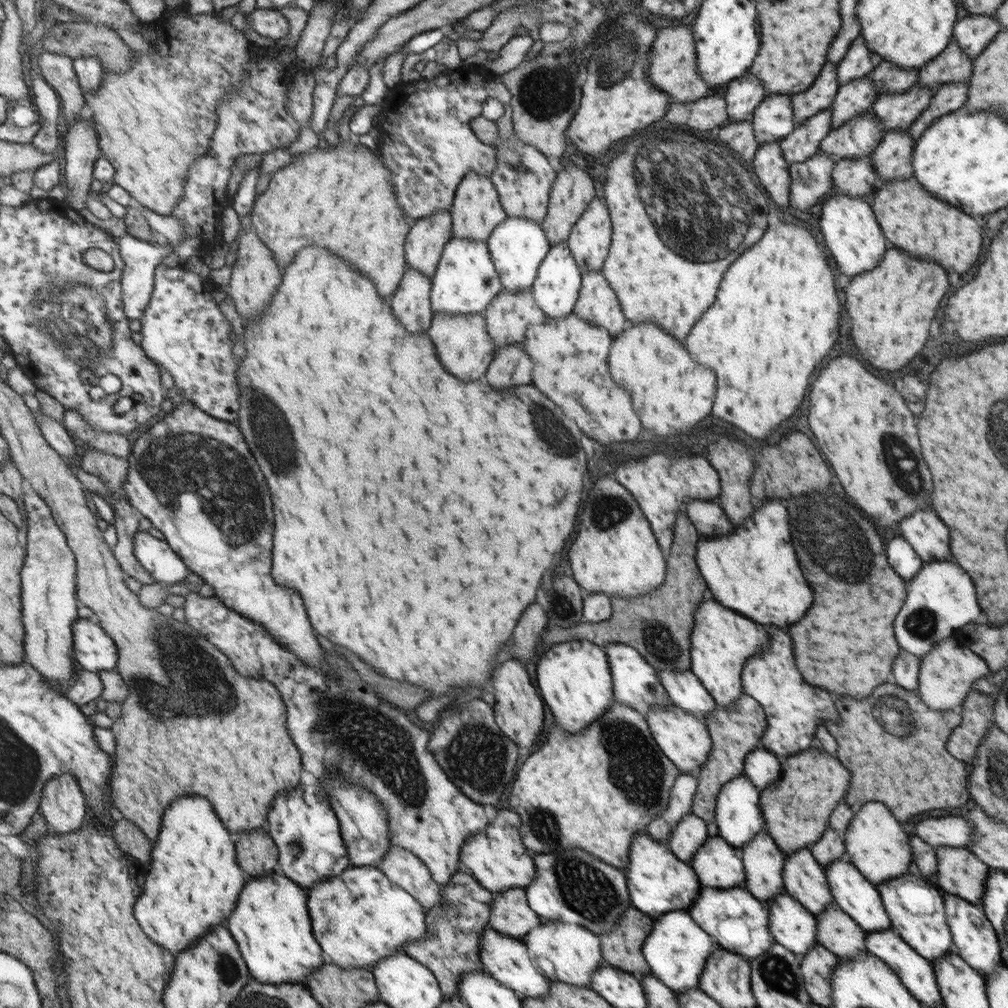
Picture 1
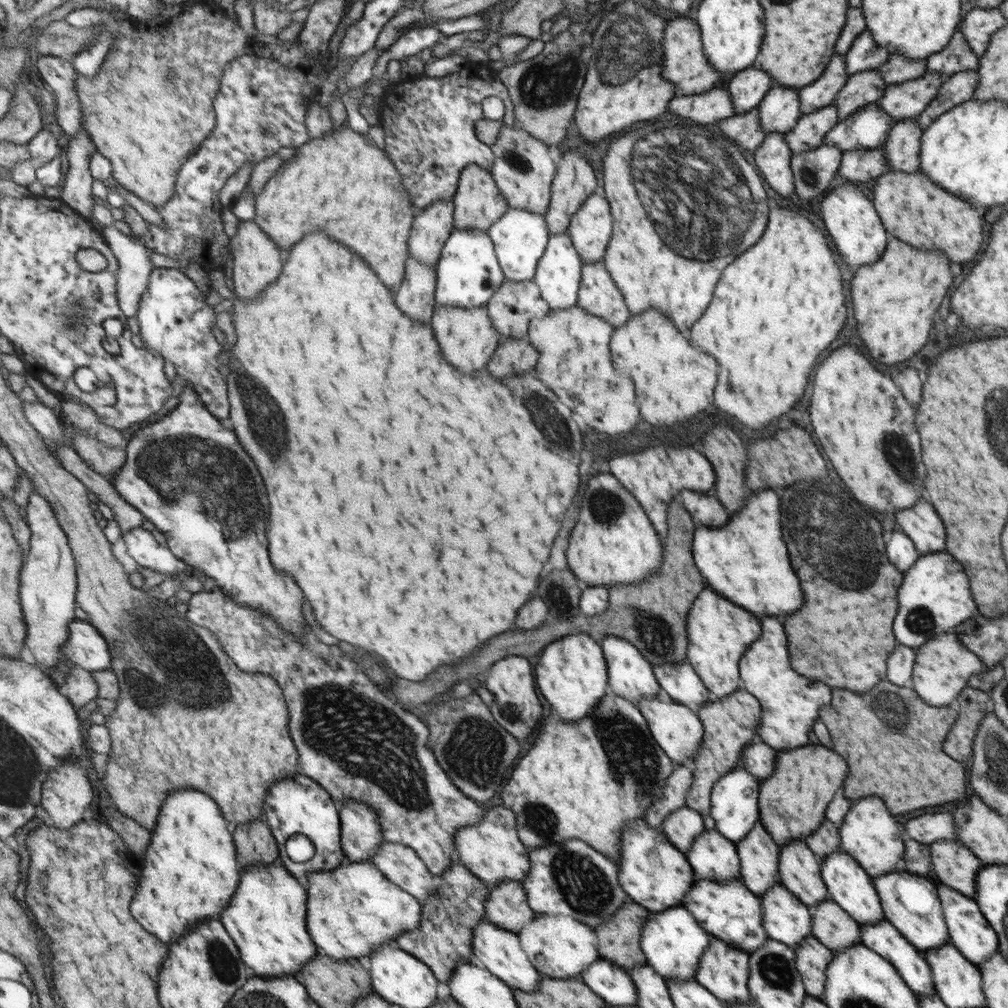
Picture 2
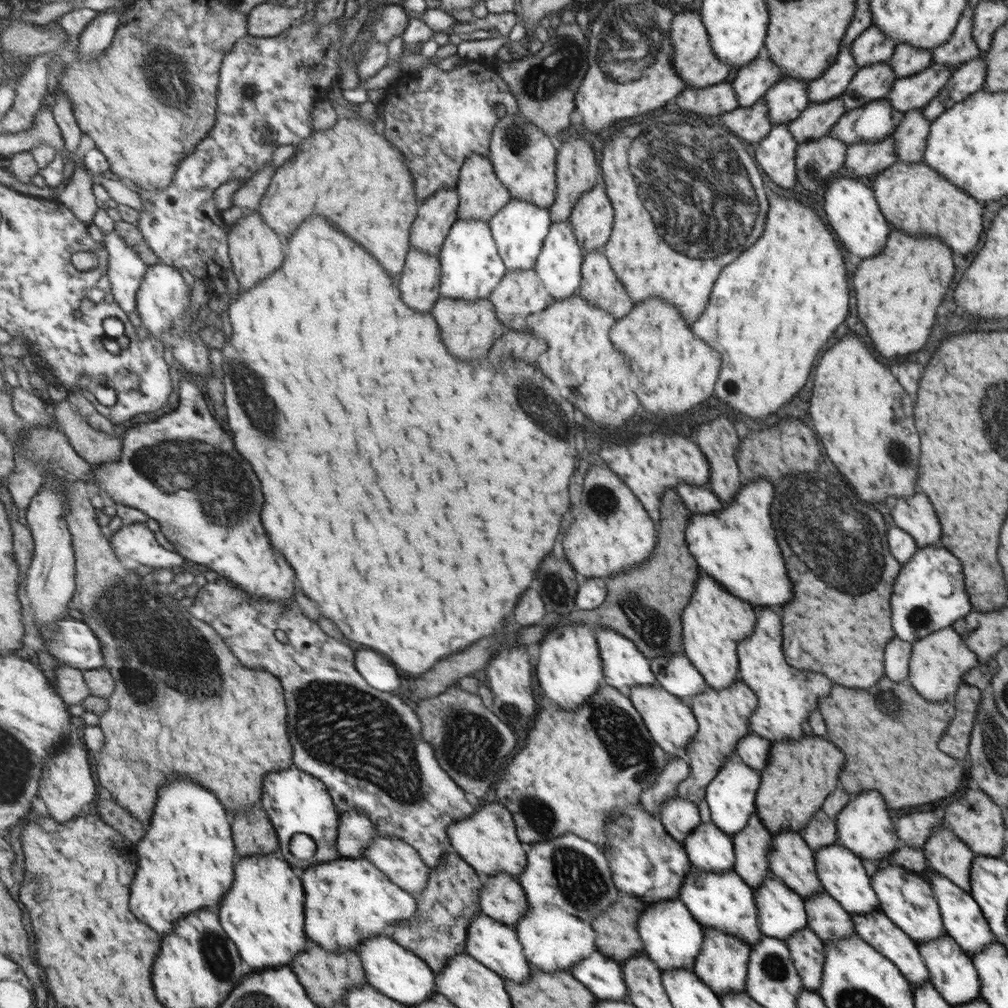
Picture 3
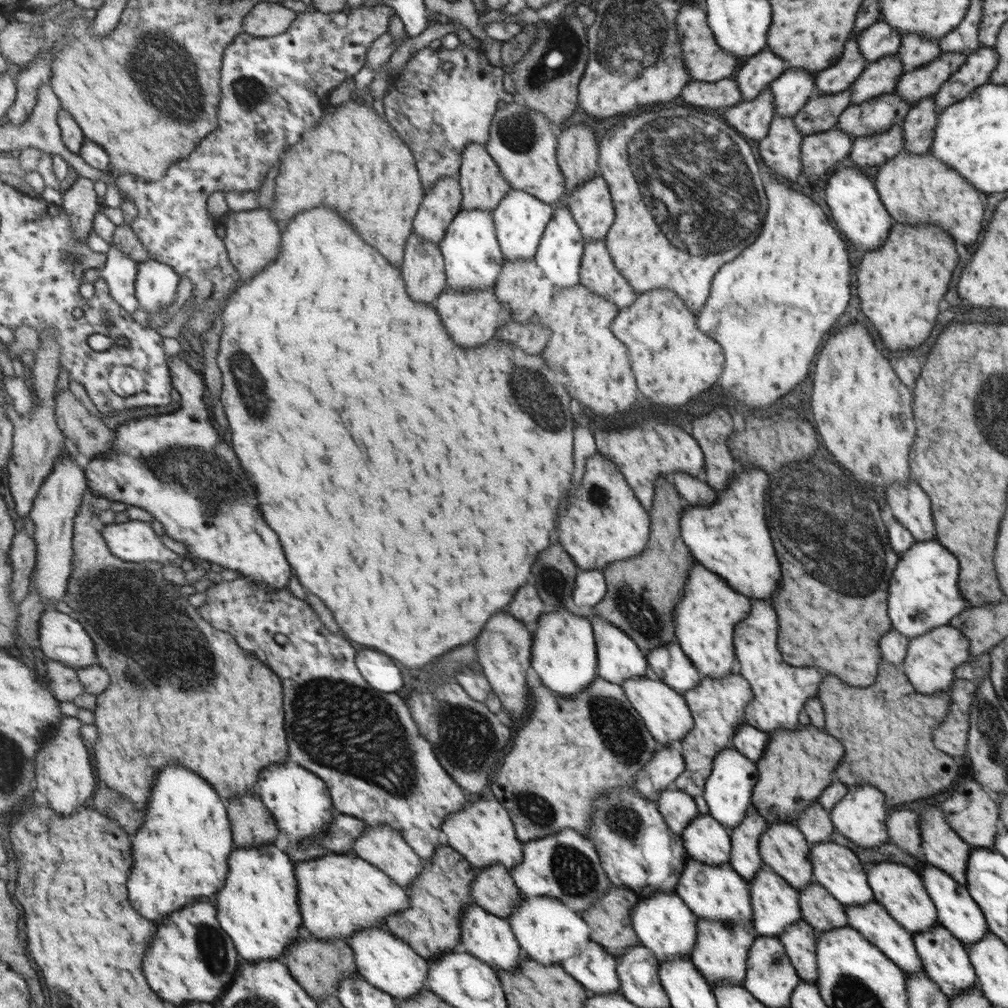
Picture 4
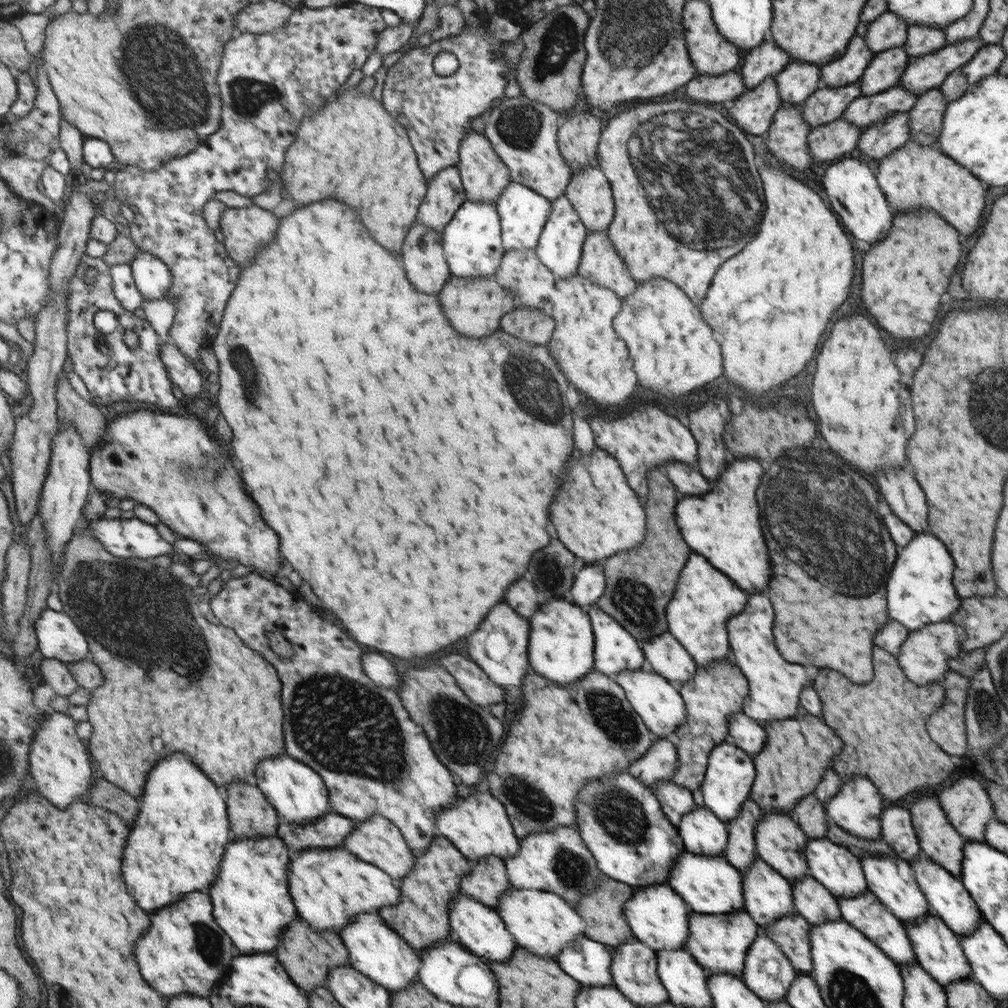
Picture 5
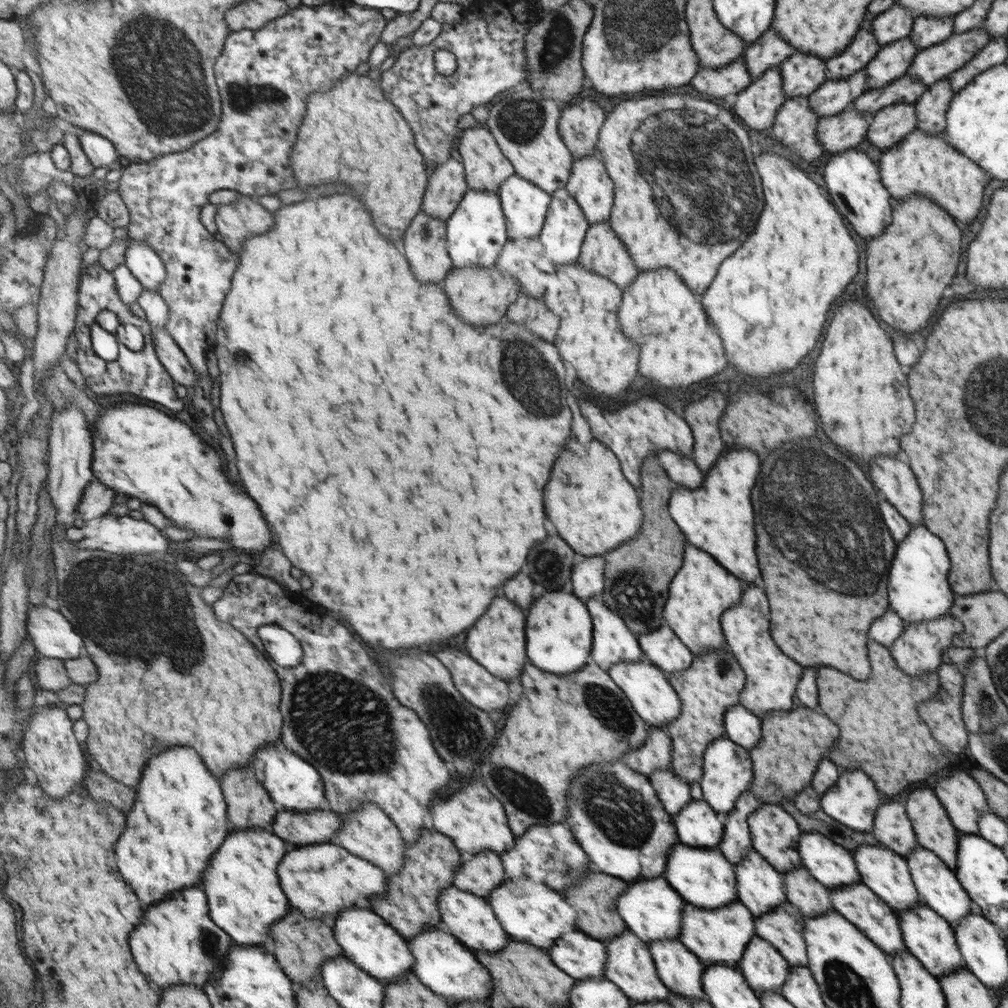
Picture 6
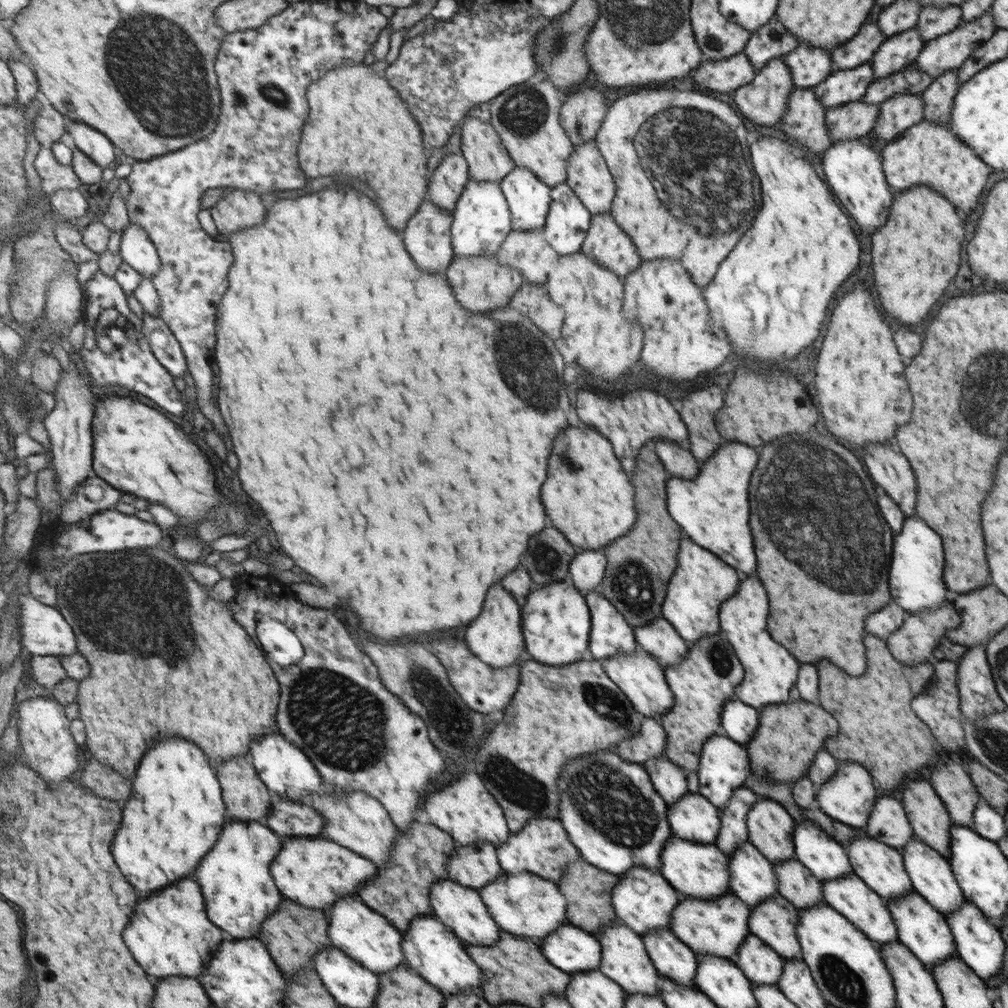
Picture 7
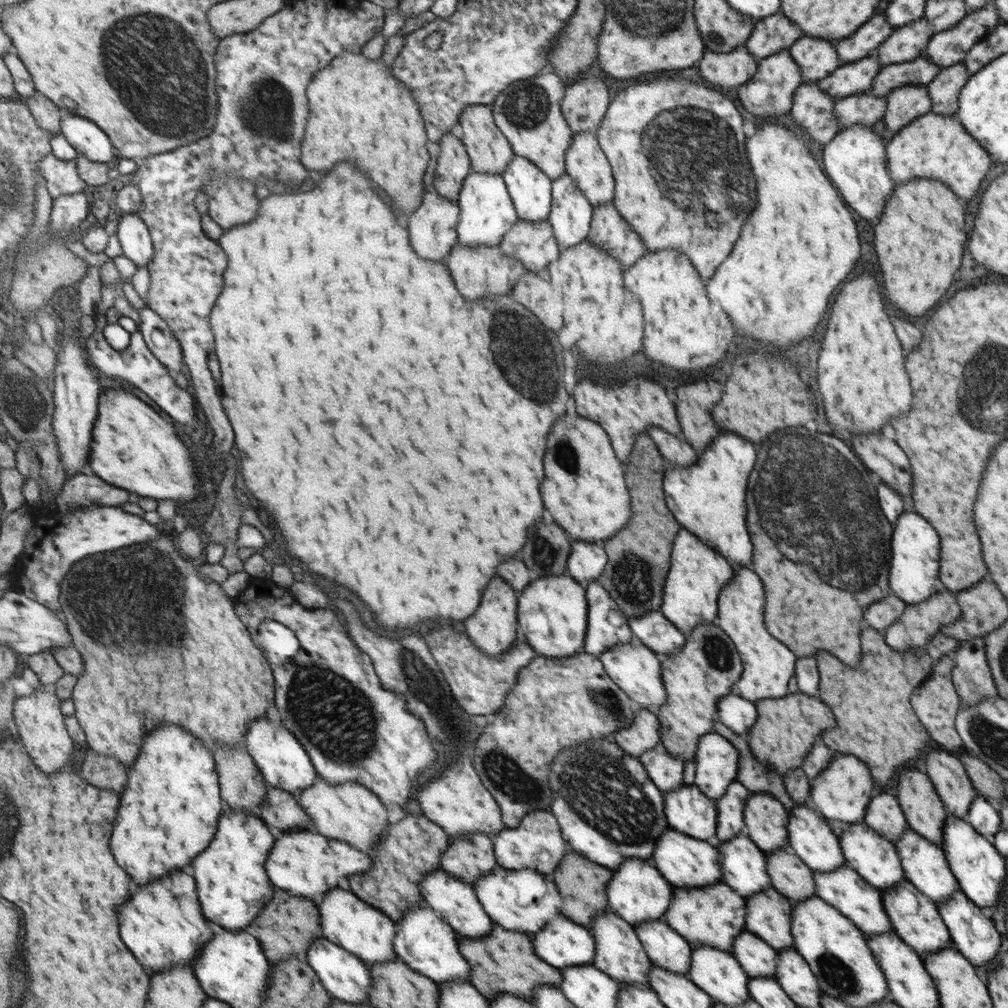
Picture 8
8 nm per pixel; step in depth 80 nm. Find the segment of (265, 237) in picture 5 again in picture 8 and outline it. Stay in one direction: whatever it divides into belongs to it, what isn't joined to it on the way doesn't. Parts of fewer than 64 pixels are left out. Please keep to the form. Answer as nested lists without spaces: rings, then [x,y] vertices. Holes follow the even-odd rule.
[[[225,176],[209,182],[202,192],[208,194],[208,214],[225,230],[251,222],[259,212],[261,199],[255,196],[255,182]]]

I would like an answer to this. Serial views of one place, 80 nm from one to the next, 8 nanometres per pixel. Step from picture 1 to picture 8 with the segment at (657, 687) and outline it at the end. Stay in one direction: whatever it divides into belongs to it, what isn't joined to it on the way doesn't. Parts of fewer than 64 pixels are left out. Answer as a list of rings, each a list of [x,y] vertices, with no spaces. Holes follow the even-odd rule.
[[[597,581],[585,586],[586,629],[583,648],[585,653],[595,657],[607,652],[609,648],[629,644],[633,641],[628,617],[620,611],[616,601],[609,596]]]

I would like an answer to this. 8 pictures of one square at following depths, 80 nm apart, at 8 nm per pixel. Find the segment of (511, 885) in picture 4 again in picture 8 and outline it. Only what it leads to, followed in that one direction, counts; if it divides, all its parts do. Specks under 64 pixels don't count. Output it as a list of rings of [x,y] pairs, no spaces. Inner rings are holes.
[[[481,831],[452,837],[452,844],[441,862],[445,871],[471,884],[497,866],[491,837]]]

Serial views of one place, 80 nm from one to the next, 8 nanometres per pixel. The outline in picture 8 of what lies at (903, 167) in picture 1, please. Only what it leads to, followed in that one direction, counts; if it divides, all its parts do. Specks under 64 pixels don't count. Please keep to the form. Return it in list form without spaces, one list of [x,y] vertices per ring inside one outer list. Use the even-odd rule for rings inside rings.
[[[962,61],[951,67],[941,67],[935,78],[926,84],[929,100],[932,101],[931,113],[955,114],[959,91],[967,80],[968,72]]]

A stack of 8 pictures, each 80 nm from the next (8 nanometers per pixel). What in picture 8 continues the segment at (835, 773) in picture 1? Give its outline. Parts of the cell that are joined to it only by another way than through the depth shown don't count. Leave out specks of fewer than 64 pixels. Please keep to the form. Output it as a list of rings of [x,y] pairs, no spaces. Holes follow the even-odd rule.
[[[799,690],[781,698],[761,699],[761,704],[754,705],[756,719],[748,728],[746,742],[751,754],[761,764],[776,770],[781,776],[800,766],[815,744],[815,736],[823,728],[835,726],[831,710],[814,696],[803,694]]]

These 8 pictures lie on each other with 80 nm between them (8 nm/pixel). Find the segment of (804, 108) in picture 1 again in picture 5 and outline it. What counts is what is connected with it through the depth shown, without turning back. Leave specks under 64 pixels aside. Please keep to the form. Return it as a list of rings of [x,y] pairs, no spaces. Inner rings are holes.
[[[862,34],[853,36],[842,56],[821,67],[821,86],[840,87],[859,80],[872,60],[871,54]]]

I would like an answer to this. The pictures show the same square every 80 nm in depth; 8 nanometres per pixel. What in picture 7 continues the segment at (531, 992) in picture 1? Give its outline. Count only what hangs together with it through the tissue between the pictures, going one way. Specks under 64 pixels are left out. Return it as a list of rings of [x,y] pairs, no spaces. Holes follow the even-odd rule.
[[[451,878],[432,884],[430,888],[434,914],[439,917],[466,945],[491,946],[499,939],[500,928],[489,914],[488,905],[479,890],[466,887]]]

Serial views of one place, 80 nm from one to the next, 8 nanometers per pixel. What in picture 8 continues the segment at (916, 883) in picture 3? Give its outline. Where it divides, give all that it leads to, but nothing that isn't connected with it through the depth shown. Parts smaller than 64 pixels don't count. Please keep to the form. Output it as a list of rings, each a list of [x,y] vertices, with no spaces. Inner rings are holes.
[[[863,822],[842,823],[840,825],[842,827],[838,834],[840,848],[844,855],[844,862],[849,868],[854,869],[873,888],[880,892],[882,890],[892,890],[897,883],[905,880],[904,871],[895,845],[881,838],[880,833],[875,832]]]

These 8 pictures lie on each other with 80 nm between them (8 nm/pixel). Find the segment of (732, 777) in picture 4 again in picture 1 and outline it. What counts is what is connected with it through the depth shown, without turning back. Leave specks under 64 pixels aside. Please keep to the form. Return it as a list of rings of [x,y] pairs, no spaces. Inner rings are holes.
[[[744,774],[728,780],[716,796],[715,822],[718,835],[739,850],[745,846],[761,829],[765,829],[763,810],[760,808],[761,790],[753,786]]]

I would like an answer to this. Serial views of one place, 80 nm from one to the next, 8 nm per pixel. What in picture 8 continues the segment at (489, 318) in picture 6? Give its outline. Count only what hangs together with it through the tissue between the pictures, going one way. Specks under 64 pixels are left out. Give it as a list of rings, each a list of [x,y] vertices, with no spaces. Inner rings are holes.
[[[457,243],[452,248],[447,264],[449,264],[449,270],[453,272],[453,278],[457,280],[457,288],[461,288],[461,294],[469,300],[481,300],[485,296],[507,294],[511,286],[517,284],[517,278],[523,275],[525,270],[524,264],[519,259],[502,253],[499,244],[470,247]]]

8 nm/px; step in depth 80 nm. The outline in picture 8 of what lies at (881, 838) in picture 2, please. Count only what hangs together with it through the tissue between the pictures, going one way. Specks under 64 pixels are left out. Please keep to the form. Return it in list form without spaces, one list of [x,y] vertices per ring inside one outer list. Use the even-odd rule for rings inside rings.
[[[832,756],[833,760],[827,763],[824,769],[820,770],[820,773],[811,780],[810,793],[809,793],[809,804],[811,804],[821,816],[826,820],[831,820],[842,823],[859,823],[864,818],[864,812],[870,802],[869,796],[871,796],[871,776],[865,768],[865,764],[861,764],[857,758],[853,756]]]

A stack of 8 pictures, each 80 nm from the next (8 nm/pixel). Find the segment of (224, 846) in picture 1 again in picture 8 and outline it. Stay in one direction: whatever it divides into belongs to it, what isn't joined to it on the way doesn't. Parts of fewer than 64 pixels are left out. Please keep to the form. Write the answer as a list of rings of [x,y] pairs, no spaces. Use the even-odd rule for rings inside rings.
[[[165,724],[165,728],[157,728],[157,732],[153,732],[153,736],[145,736],[145,752],[140,752],[141,760],[137,760],[137,764],[129,770],[129,782],[125,786],[125,792],[123,792],[123,798],[121,798],[121,812],[119,812],[119,820],[113,828],[113,854],[117,856],[117,862],[141,884],[149,884],[151,880],[155,878],[161,878],[173,870],[179,870],[187,864],[191,864],[191,860],[195,856],[199,856],[203,850],[207,850],[207,846],[211,844],[211,840],[215,838],[217,834],[217,822],[219,822],[219,816],[223,814],[223,798],[221,798],[221,788],[219,788],[219,773],[217,772],[217,764],[215,764],[215,758],[213,754],[201,744],[201,740],[197,740],[197,736],[193,736],[191,732],[187,732],[185,728],[181,726],[175,726],[175,724]]]

